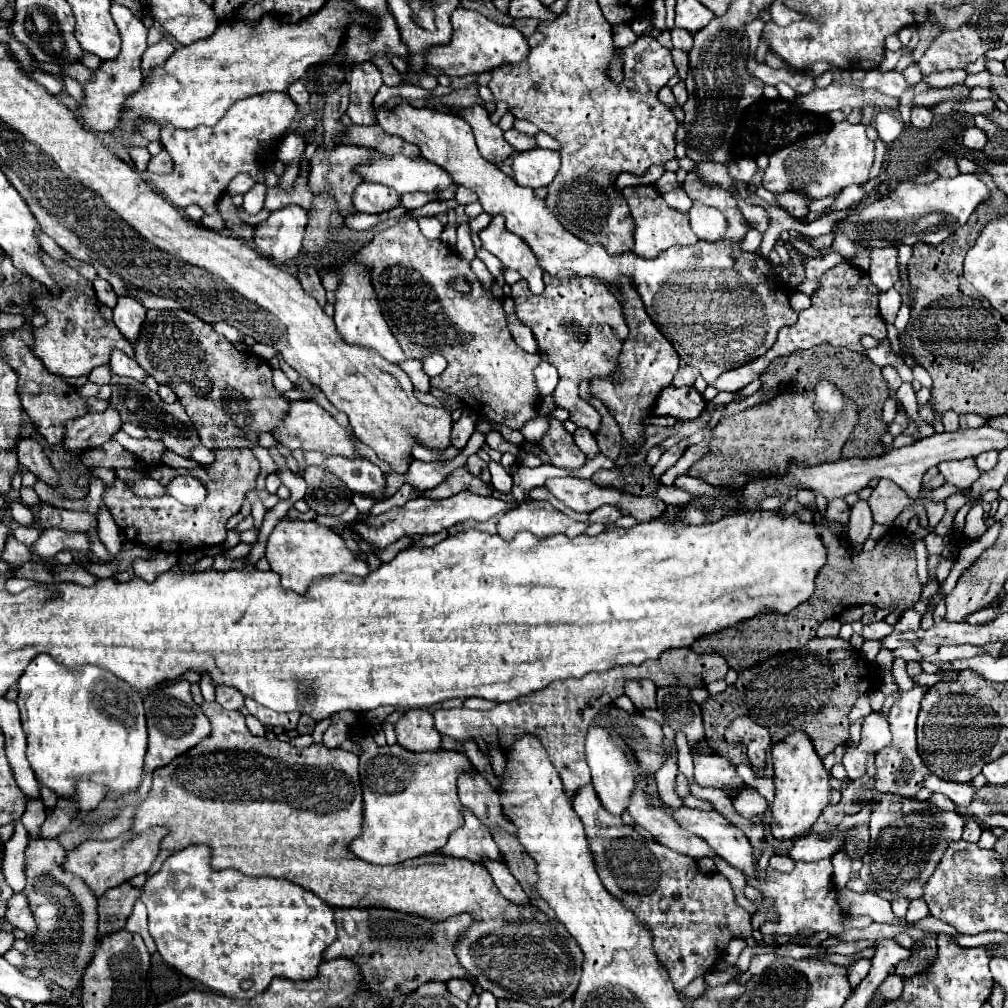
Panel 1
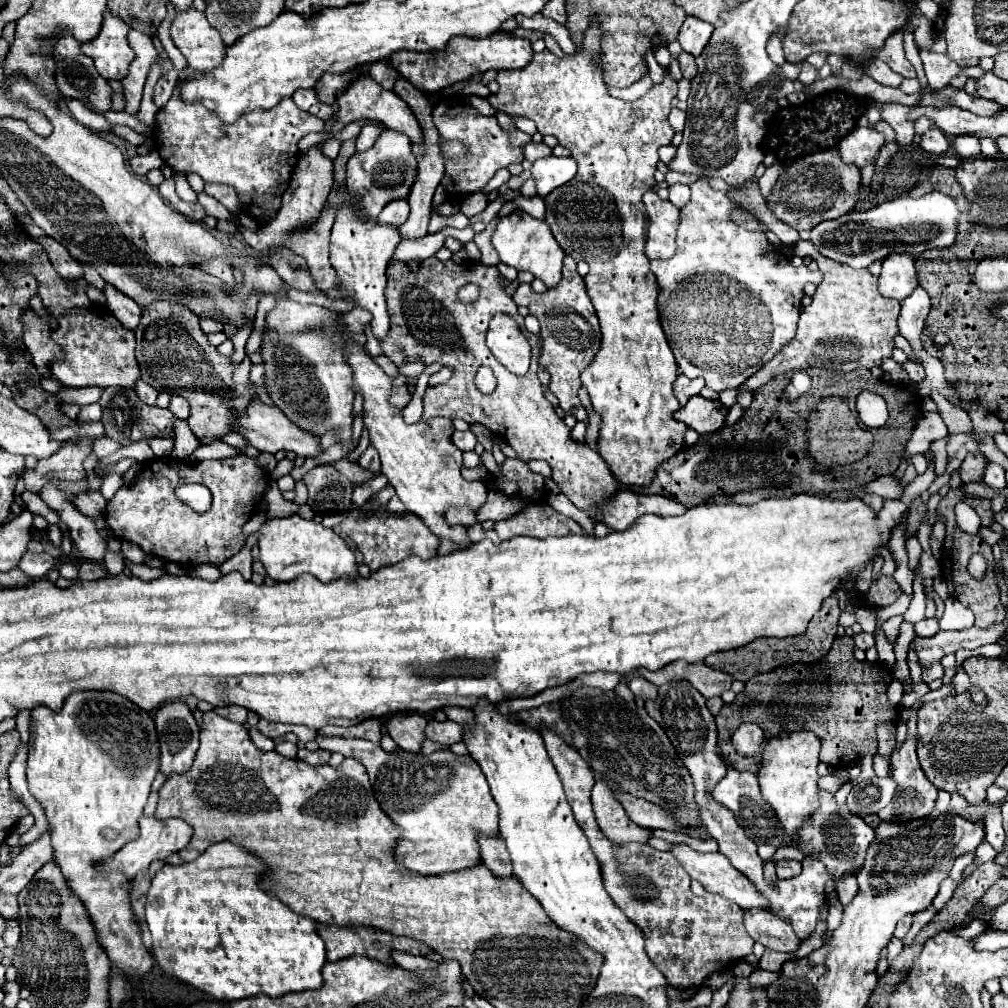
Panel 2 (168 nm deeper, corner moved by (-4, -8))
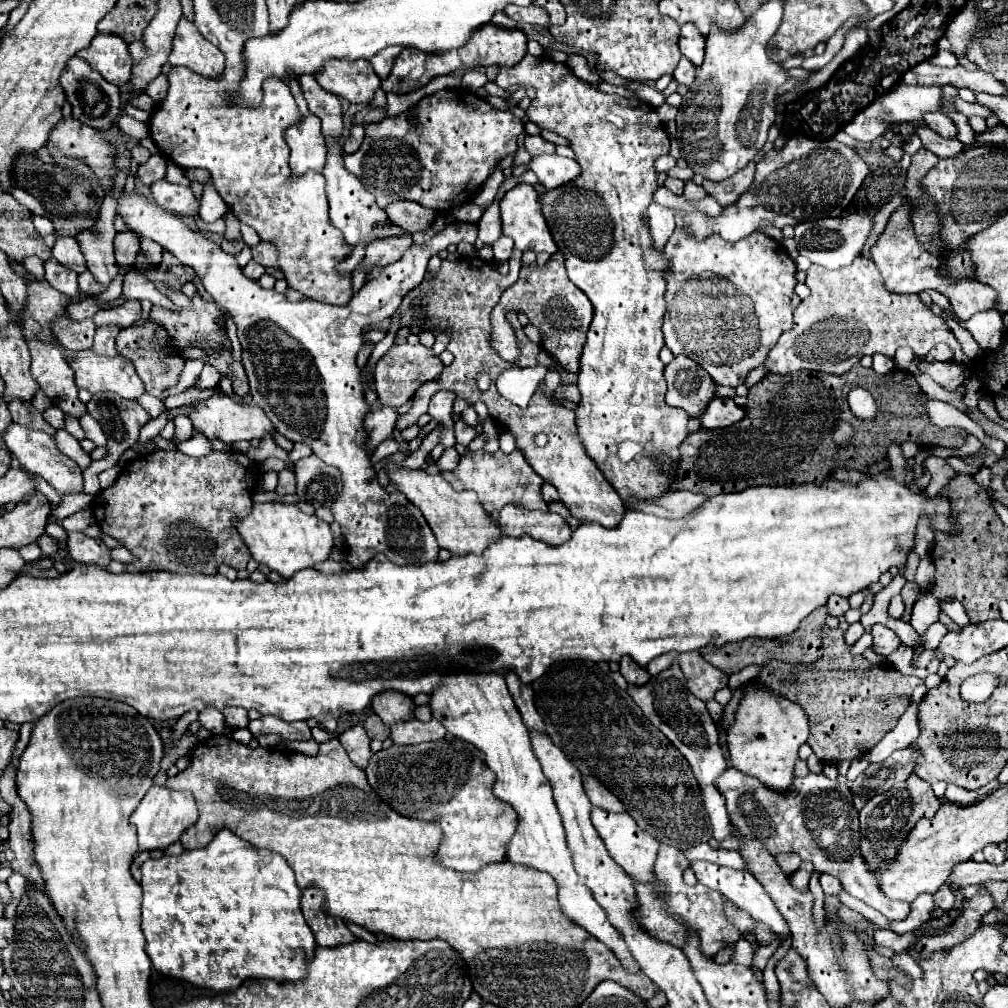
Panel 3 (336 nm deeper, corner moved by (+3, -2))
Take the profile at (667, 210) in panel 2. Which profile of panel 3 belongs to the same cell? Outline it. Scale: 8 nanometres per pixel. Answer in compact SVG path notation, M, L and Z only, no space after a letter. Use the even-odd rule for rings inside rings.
M651 204L649 206L649 226L651 226L651 236L655 242L657 250L663 250L665 242L669 240L669 236L675 230L675 218L673 218L673 210L659 206L659 204Z

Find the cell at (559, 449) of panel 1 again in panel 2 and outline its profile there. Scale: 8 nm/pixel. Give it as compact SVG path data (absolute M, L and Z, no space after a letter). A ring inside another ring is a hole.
M430 256L428 260L420 262L418 270L410 270L408 262L390 260L386 274L386 304L390 314L390 328L398 332L398 340L386 340L382 344L384 354L398 368L406 362L422 360L426 366L432 362L440 362L442 366L453 370L452 377L447 382L428 386L426 389L422 418L446 416L452 420L462 418L468 424L484 424L488 430L492 430L492 434L504 438L516 450L520 460L546 460L552 468L552 480L580 510L590 512L594 510L596 502L620 490L602 456L590 450L586 444L576 444L570 438L570 430L566 428L562 418L554 412L554 406L546 400L544 389L538 380L538 336L530 334L524 328L524 318L518 314L514 300L502 288L502 284L506 284L508 280L500 276L496 266L484 266L480 262L456 264L452 260L438 260L436 256ZM468 282L480 286L480 296L472 304L462 304L456 298L456 290ZM496 314L512 316L532 346L532 364L526 376L508 372L486 346L488 324ZM480 366L492 368L498 380L498 396L486 396L476 388L474 378Z

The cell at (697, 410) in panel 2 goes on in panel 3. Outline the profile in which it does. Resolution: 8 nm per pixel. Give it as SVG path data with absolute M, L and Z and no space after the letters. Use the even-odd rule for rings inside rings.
M715 398L703 412L701 426L703 428L725 428L745 418L745 408L737 406L731 398Z

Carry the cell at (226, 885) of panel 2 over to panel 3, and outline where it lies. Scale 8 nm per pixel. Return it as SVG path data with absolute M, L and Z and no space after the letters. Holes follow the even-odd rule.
M221 830L215 834L213 842L207 848L199 848L199 850L185 850L179 856L161 856L161 858L149 858L143 866L141 866L141 886L143 886L143 922L141 922L141 930L145 934L145 950L147 956L153 962L153 968L157 972L161 972L163 976L169 978L179 978L185 980L193 986L199 988L209 988L215 993L233 992L241 986L243 980L247 978L275 978L275 980L299 980L305 972L305 956L313 956L315 950L315 938L311 928L307 926L303 914L301 914L301 890L295 884L295 874L289 864L285 862L285 858L281 858L279 854L265 850L265 848L255 848L253 844L241 840L239 836L235 836L231 830Z

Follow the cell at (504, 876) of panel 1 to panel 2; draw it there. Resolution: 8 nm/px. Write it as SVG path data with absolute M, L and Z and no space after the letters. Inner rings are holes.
M478 834L480 852L482 852L482 864L494 872L498 878L510 878L512 876L512 860L508 858L508 850L504 846L504 840L496 836L484 836Z

